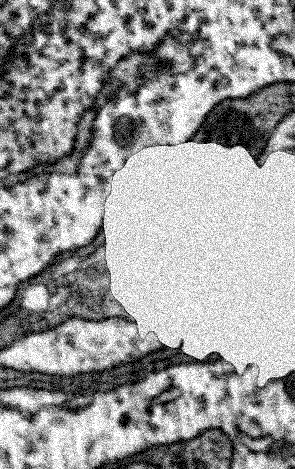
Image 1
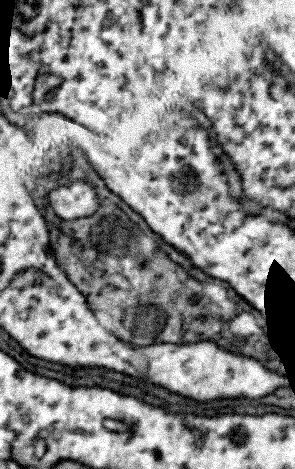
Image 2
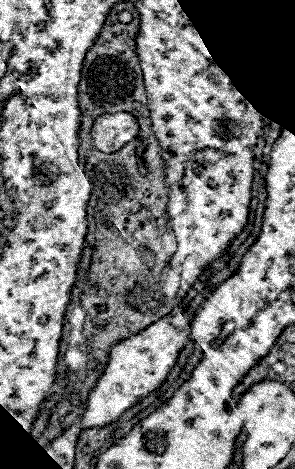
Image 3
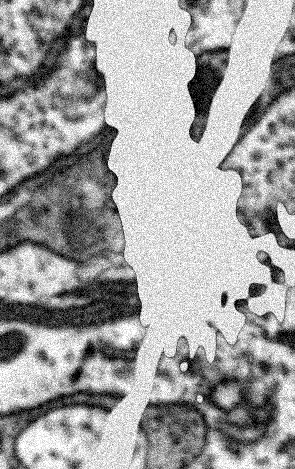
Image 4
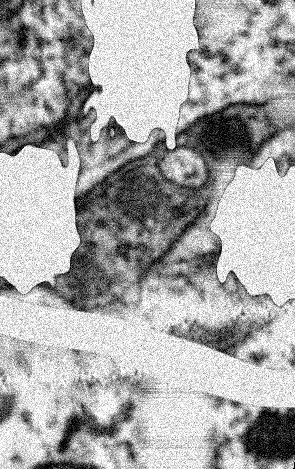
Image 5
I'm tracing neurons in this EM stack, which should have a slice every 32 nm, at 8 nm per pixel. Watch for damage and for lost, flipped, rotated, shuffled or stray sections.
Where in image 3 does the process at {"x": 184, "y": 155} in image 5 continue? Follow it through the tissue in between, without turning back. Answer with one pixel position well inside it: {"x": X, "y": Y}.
{"x": 111, "y": 133}

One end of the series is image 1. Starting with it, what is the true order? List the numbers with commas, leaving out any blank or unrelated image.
1, 2, 3, 4, 5

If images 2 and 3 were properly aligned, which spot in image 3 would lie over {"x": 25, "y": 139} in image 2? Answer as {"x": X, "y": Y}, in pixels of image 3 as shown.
{"x": 141, "y": 46}

